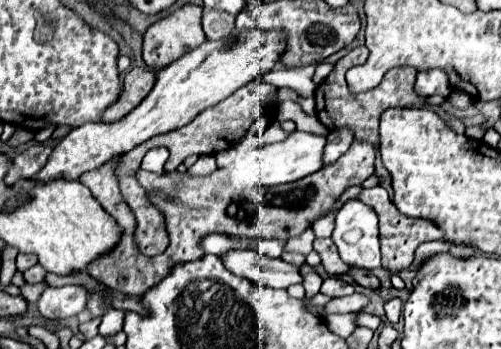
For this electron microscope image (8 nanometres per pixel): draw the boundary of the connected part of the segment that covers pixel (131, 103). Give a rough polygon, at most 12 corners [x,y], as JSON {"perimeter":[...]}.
{"perimeter":[[133,67],[125,75],[121,99],[103,113],[119,121],[147,97],[155,73]]}

